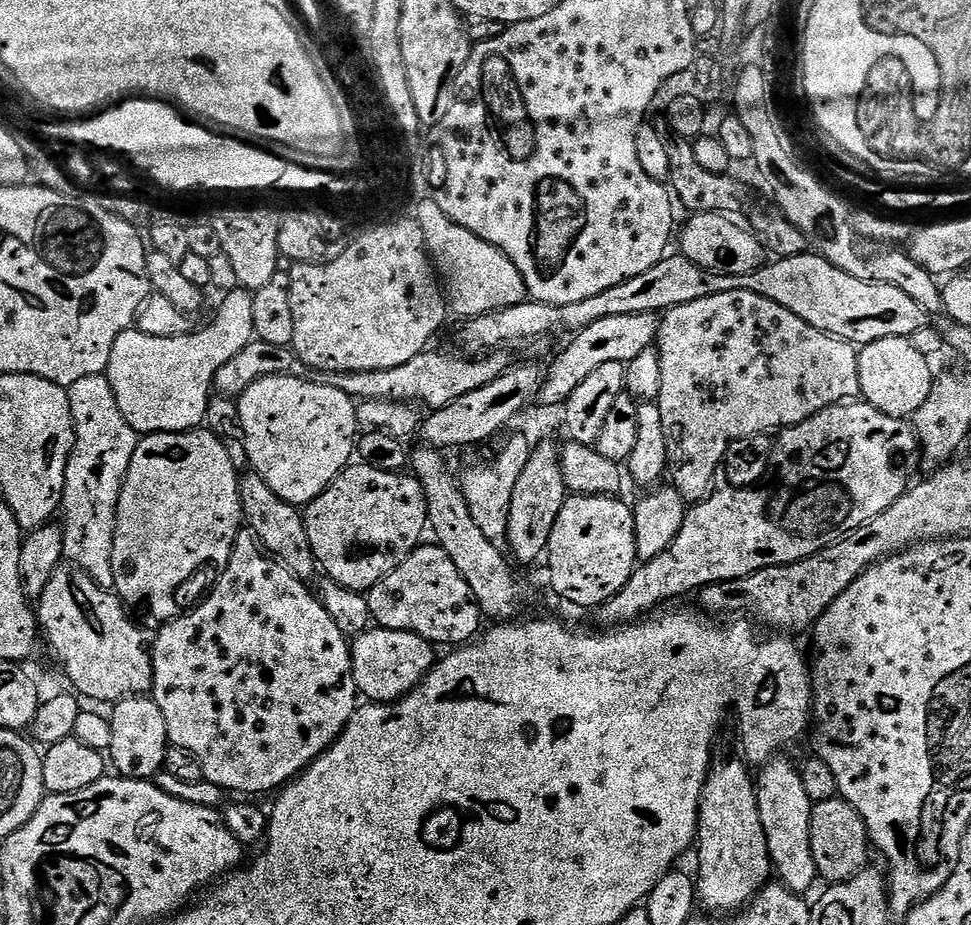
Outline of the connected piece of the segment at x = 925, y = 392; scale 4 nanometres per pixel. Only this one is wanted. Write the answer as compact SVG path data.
M890 337L870 342L858 352L860 396L884 414L910 418L930 395L934 371L928 364L931 364L929 357L918 354L909 338Z

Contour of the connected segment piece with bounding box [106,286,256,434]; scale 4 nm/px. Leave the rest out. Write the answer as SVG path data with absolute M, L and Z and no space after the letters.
M241 286L232 292L223 293L220 309L216 312L216 321L204 329L193 330L186 336L178 338L154 338L150 334L142 334L138 330L129 330L121 334L118 342L114 342L114 350L110 350L110 362L106 373L110 386L114 390L114 398L118 402L118 410L122 410L122 418L137 434L154 432L191 432L205 423L208 414L208 402L213 399L214 385L218 370L234 358L234 354L246 350L250 341L256 339L254 330L253 293Z

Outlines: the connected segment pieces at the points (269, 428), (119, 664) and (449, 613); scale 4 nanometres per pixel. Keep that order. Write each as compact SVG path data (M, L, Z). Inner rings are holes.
M267 376L258 378L254 386L247 388L238 398L240 425L244 431L244 454L248 457L251 471L260 476L286 502L306 506L338 474L353 463L358 452L358 425L356 423L357 401L334 390L326 382L315 384L312 378L303 376Z
M61 566L56 569L56 572L50 578L50 582L46 586L46 590L38 601L38 628L44 636L48 639L48 648L50 651L56 655L56 660L58 663L64 667L64 672L68 675L68 680L77 688L75 691L79 693L81 697L89 696L92 700L105 700L108 706L116 704L119 700L124 700L129 696L143 696L145 694L151 693L152 690L152 653L150 651L149 645L144 644L144 636L140 633L140 628L131 620L129 609L126 607L123 600L116 595L115 591L100 588L97 584L88 577L82 569L75 566Z
M435 542L421 543L398 570L386 574L366 595L370 614L379 627L413 632L436 646L464 646L481 631L482 613L466 578L450 562L450 554Z

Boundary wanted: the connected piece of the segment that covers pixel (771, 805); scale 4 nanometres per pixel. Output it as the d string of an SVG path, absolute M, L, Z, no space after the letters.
M769 759L761 767L765 768L761 770L760 776L758 772L758 779L755 781L758 814L762 814L762 830L766 830L768 853L772 859L772 867L779 883L786 885L792 892L808 894L808 891L812 888L812 883L818 880L816 863L812 857L812 847L810 846L810 826L812 825L814 801L808 795L801 773L797 769L795 772L786 761L780 759Z

